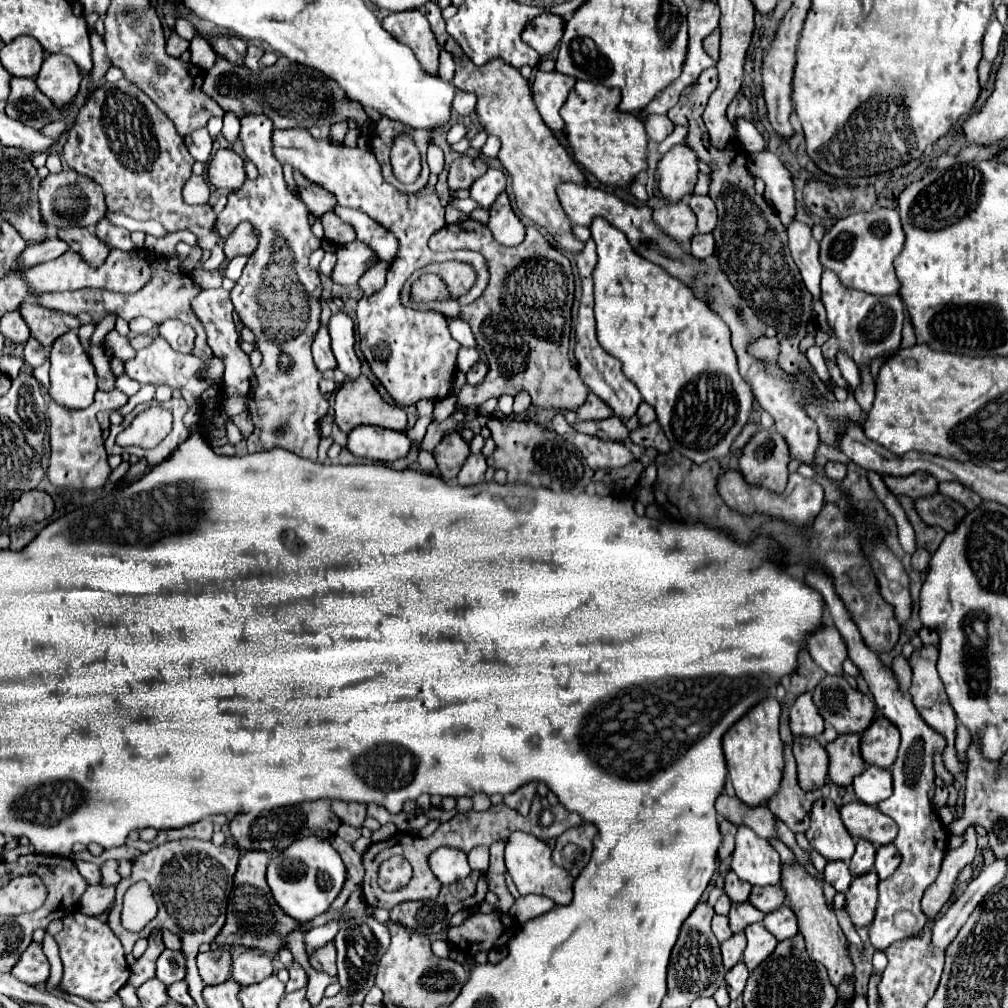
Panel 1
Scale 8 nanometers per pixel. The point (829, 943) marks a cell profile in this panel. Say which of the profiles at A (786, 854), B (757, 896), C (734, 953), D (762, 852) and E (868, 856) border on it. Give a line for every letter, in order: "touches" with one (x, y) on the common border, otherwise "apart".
A: touches (788, 864)
B: touches (785, 893)
C: apart
D: touches (781, 874)
E: apart

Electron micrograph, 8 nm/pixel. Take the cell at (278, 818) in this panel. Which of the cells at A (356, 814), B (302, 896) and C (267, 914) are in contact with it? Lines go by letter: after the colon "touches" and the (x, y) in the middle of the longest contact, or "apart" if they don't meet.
A: touches (334, 813)
B: touches (303, 837)
C: touches (256, 850)

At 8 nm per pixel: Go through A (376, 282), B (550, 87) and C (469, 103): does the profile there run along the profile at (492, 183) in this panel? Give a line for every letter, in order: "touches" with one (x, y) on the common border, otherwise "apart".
A: apart
B: apart
C: apart

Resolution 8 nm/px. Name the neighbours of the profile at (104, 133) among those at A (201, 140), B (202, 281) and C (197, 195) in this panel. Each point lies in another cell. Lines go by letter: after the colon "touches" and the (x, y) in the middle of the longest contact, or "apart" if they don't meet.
A: touches (188, 150)
B: touches (207, 269)
C: touches (182, 194)

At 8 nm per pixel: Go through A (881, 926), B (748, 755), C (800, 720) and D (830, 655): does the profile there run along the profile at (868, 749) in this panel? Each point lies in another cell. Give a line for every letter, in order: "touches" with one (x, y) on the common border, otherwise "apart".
A: touches (899, 735)
B: apart
C: apart
D: apart

